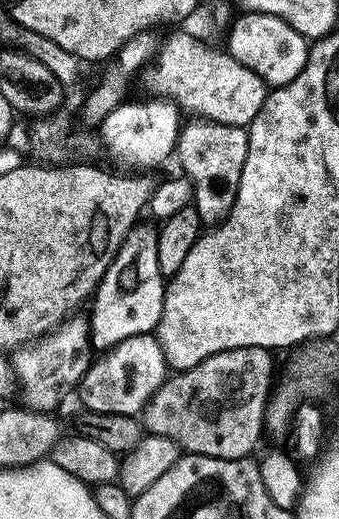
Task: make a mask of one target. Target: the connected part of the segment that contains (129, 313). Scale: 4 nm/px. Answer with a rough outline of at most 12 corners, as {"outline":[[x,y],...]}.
{"outline":[[156,231],[129,232],[93,295],[90,345],[148,335],[167,282]]}

